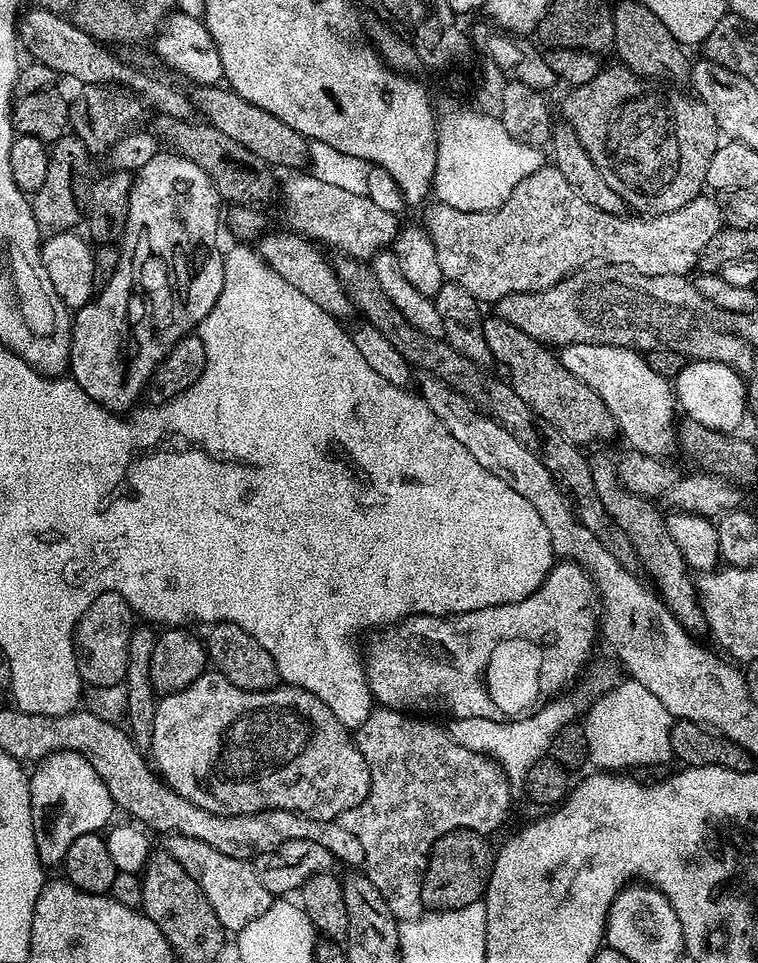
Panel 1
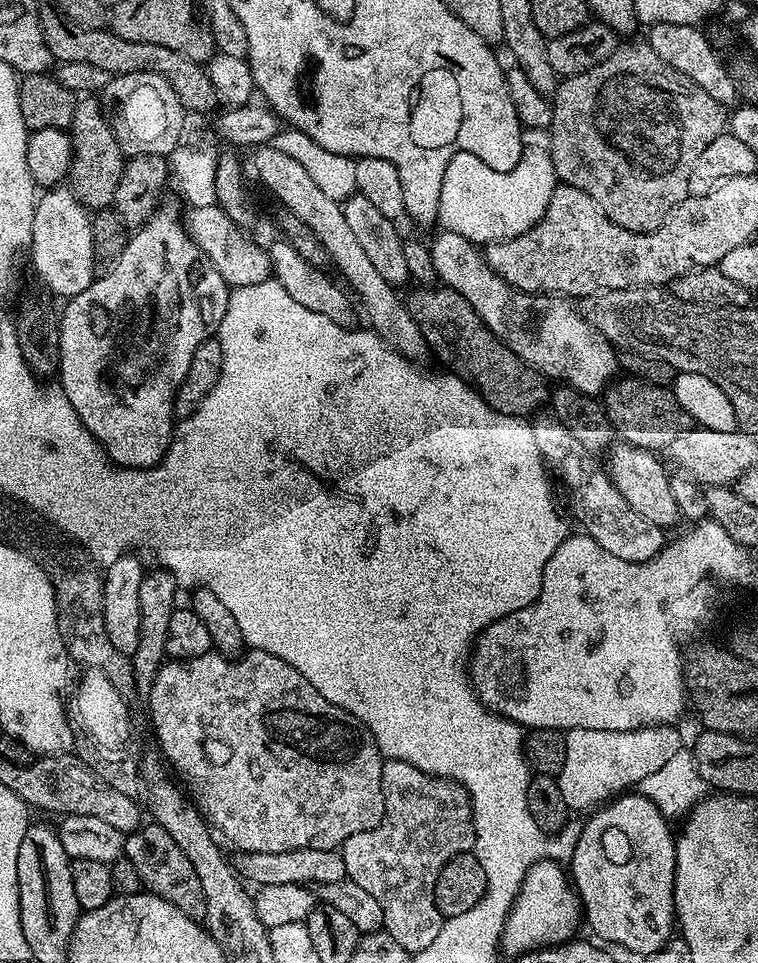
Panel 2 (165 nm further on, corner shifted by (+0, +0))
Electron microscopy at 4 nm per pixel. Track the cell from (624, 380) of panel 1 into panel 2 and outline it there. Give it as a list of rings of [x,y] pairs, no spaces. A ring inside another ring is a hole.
[[[437,231],[436,241],[431,241],[432,258],[434,260],[434,270],[436,279],[443,287],[452,288],[482,318],[485,326],[503,340],[504,345],[512,351],[522,362],[526,362],[530,367],[536,369],[541,376],[551,378],[556,382],[563,382],[567,387],[578,390],[587,396],[599,397],[604,389],[608,387],[610,381],[618,372],[618,352],[586,317],[578,311],[571,299],[567,296],[557,296],[555,294],[537,294],[535,292],[519,292],[517,288],[511,288],[503,278],[500,277],[484,261],[484,253],[471,240],[462,238],[462,234],[453,232]]]

